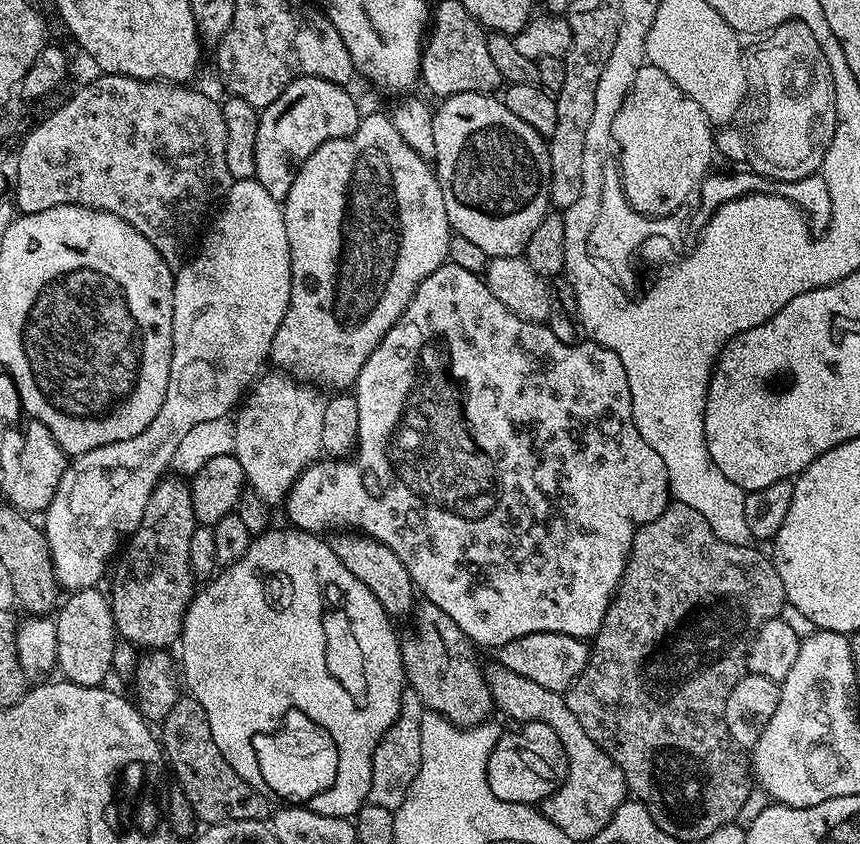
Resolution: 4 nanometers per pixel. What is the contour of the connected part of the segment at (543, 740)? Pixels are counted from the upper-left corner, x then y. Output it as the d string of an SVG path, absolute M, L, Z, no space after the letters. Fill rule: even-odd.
M533 722L513 729L513 732L505 731L501 735L500 741L496 743L496 749L488 755L488 785L498 798L506 802L536 806L547 801L549 796L560 789L562 782L568 777L568 759L562 750L562 742L558 742L558 734L554 734L550 726L542 722Z

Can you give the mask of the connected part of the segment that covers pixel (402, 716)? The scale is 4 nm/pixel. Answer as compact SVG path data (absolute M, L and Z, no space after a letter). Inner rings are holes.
M405 687L400 699L398 714L374 750L367 803L374 806L386 806L393 810L402 806L402 798L406 798L406 790L410 790L410 782L414 782L422 762L422 726L420 723L425 710L415 690Z

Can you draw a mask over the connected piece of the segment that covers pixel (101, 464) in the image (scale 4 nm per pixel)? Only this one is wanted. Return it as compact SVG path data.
M255 178L233 180L227 196L222 201L222 207L215 213L207 232L195 249L195 252L197 251L196 257L194 257L194 252L191 259L179 265L172 281L172 289L174 290L172 361L170 362L170 374L166 382L166 398L162 402L162 410L158 410L158 414L154 414L154 422L150 422L150 426L146 426L146 430L142 430L142 434L138 434L134 438L126 438L126 442L114 442L110 446L98 446L98 450L90 450L86 454L75 457L65 467L62 482L58 482L58 490L54 494L50 506L45 508L42 513L44 537L50 550L56 581L60 584L61 589L67 590L69 593L80 592L83 588L94 588L101 583L99 580L103 578L104 571L106 571L106 576L110 568L110 561L117 555L118 549L135 532L138 522L142 522L142 514L146 510L146 502L150 502L150 494L156 489L156 485L165 479L166 473L171 469L174 450L178 450L178 442L182 442L183 436L193 426L198 426L198 422L214 422L214 418L228 416L245 399L246 393L256 383L261 373L265 371L264 363L266 365L269 363L274 334L278 334L278 326L282 322L282 318L286 318L286 310L290 306L290 242L286 238L286 222L284 221L284 209L281 201L270 198L270 194L266 194L266 190L262 190L262 186Z

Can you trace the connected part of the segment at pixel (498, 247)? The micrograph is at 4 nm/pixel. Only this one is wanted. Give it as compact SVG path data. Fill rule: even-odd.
M467 92L466 94L454 94L439 101L440 109L437 107L434 112L434 139L436 157L434 159L434 171L438 182L442 186L442 198L446 198L446 218L452 227L453 233L462 238L474 242L490 258L493 256L523 256L526 250L526 242L534 235L534 229L538 222L547 216L550 211L550 154L548 153L548 142L541 136L538 130L528 125L518 115L511 113L505 106L503 99L486 92Z

